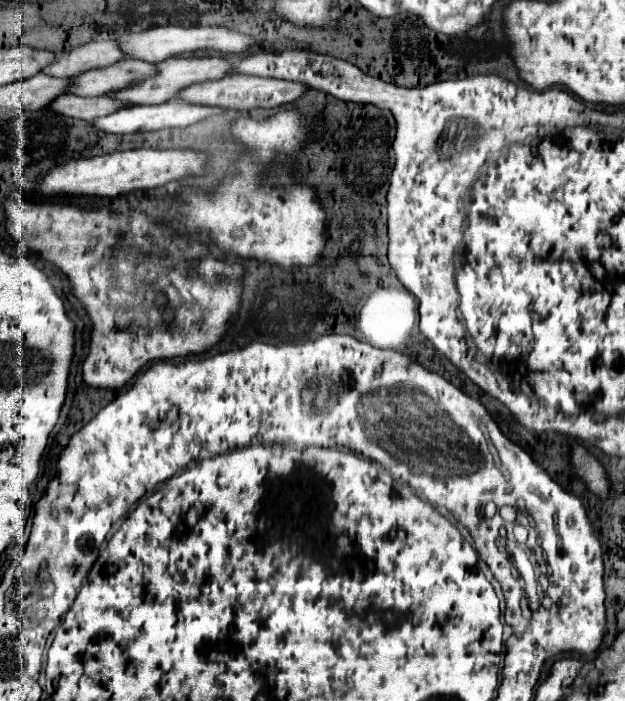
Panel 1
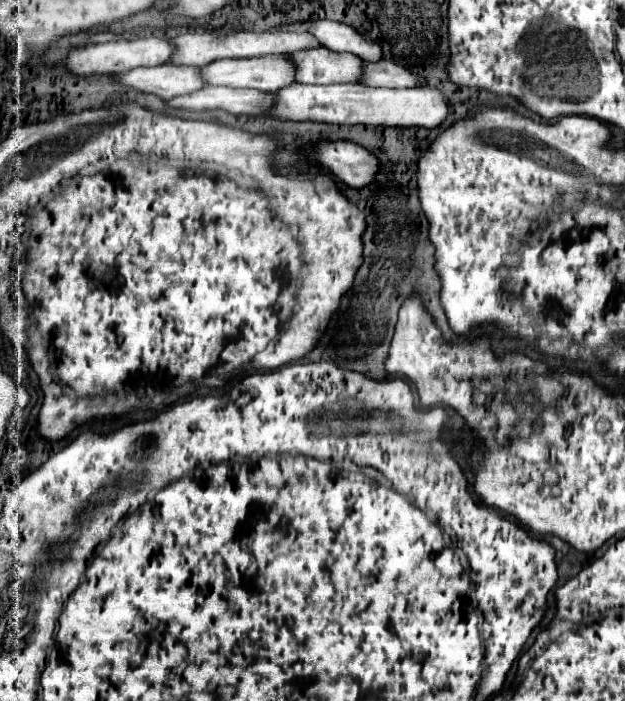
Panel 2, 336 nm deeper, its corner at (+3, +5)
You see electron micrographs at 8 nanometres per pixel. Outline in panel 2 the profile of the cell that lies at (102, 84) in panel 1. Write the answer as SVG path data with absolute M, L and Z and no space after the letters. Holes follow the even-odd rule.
M277 56L221 58L201 66L199 76L207 86L255 88L265 92L293 84L293 78L289 78L289 66L277 62Z

